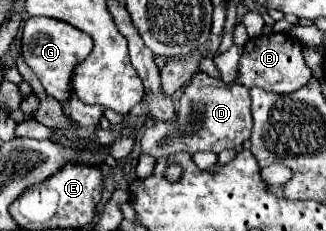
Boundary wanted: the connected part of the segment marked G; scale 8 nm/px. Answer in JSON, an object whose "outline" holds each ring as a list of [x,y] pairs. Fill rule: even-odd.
{"outline":[[[27,18],[23,24],[23,58],[31,66],[31,70],[37,74],[41,80],[45,92],[53,96],[59,102],[65,102],[71,92],[69,92],[69,78],[73,74],[73,68],[83,62],[89,52],[93,50],[93,40],[89,34],[81,32],[79,28],[55,20],[55,18]]]}

